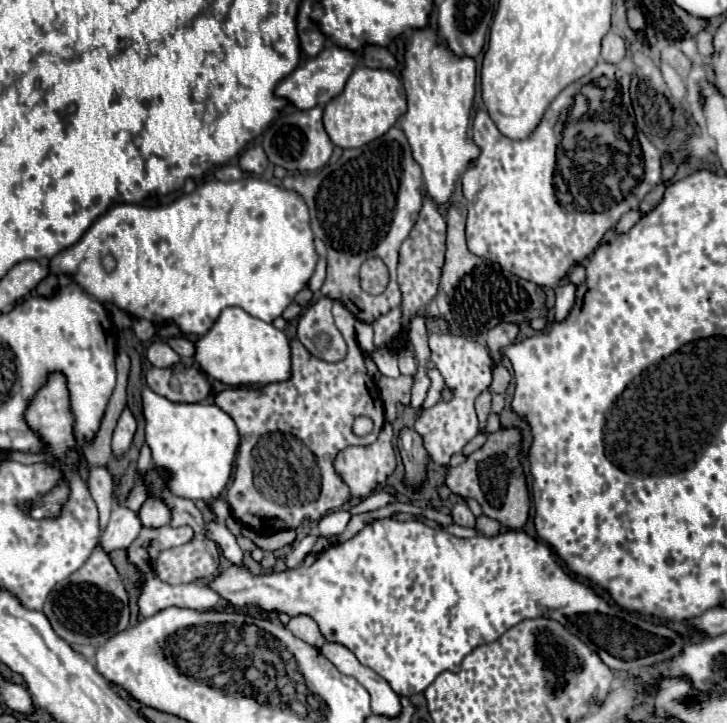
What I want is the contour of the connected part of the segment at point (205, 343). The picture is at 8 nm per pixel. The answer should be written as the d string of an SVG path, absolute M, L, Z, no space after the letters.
M226 307L208 333L196 339L194 347L194 361L202 373L224 385L266 385L290 377L288 337L272 323L252 317L240 307Z

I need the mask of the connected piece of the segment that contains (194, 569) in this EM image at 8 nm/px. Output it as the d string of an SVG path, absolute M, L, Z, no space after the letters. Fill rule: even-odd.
M196 527L194 539L160 553L156 569L158 577L170 585L192 583L210 577L218 569L218 547L206 533Z

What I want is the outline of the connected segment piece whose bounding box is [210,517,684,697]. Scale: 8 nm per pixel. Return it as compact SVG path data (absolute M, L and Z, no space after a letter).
M388 517L388 519L378 519L378 521L368 523L356 537L352 537L352 539L346 541L346 543L330 545L328 549L324 549L324 551L316 557L316 561L314 561L310 567L304 567L304 565L302 565L302 567L298 567L298 569L288 569L288 571L282 571L282 573L252 575L250 571L232 565L232 567L228 567L222 575L218 575L218 577L212 581L210 587L212 587L220 597L228 599L228 601L230 601L232 605L236 605L236 607L244 607L244 605L254 603L254 605L258 605L258 607L264 609L264 611L288 613L290 617L296 617L296 615L300 615L300 613L310 615L310 617L318 623L318 627L320 627L322 635L326 637L326 641L336 641L336 643L346 645L346 647L358 657L358 661L360 661L362 665L374 669L374 671L376 671L382 679L386 679L388 685L390 685L398 695L402 695L402 697L412 697L412 695L416 695L416 693L422 693L442 671L456 671L456 669L460 669L462 659L464 659L472 649L476 649L476 647L482 645L482 643L490 643L490 641L498 639L498 637L500 637L502 633L506 633L512 625L518 625L520 621L532 619L532 617L552 617L552 619L560 621L564 627L568 627L568 631L570 631L572 635L580 637L590 649L594 649L594 651L600 655L600 659L602 659L610 669L614 669L614 671L636 673L636 671L640 671L640 669L644 669L644 667L648 667L648 665L660 663L662 659L674 657L674 655L680 653L682 647L684 647L684 639L682 639L678 633L674 633L672 629L668 629L666 625L650 623L650 621L646 621L646 619L642 619L642 617L634 617L632 613L628 613L628 611L624 611L624 609L620 609L620 607L608 605L608 603L604 603L590 587L586 587L586 585L570 579L570 577L562 571L562 567L554 561L550 549L548 549L544 543L540 543L540 541L532 539L530 535L526 535L524 531L506 531L506 533L498 533L498 535L494 535L494 537L478 535L478 537L472 537L472 539L460 539L460 537L454 537L454 535L450 535L450 533L446 533L446 531L430 529L428 525L418 523L418 521L396 521L396 519Z

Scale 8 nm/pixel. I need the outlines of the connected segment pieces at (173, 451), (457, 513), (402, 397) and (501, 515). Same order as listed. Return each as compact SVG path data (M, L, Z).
M142 387L142 411L146 417L146 443L152 449L154 467L172 473L168 491L186 499L216 499L222 495L236 457L238 441L232 417L214 403L172 403Z
M456 503L452 507L452 519L456 525L462 525L462 527L474 527L474 515L472 511L468 509L466 503Z
M400 375L400 377L382 377L378 383L378 391L384 402L385 421L392 424L395 420L396 406L398 403L408 405L410 401L410 389L412 389L412 377Z
M504 427L496 433L486 433L486 443L480 451L472 453L470 459L460 463L458 467L446 467L446 487L462 497L472 497L480 503L482 513L498 523L506 525L508 529L522 529L528 519L530 499L526 477L520 463L520 429L518 427Z

